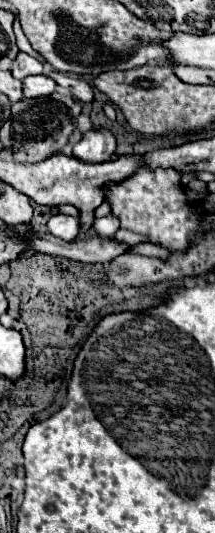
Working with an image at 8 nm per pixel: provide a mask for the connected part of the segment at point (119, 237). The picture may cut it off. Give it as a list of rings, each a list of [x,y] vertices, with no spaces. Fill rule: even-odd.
[[[119,229],[115,233],[114,238],[119,242],[125,242],[126,244],[129,244],[130,246],[149,241],[148,238],[145,236],[122,229]]]

